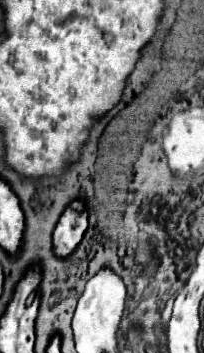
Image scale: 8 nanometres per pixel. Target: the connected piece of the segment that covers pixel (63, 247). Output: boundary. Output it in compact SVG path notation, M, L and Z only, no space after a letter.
M83 200L71 202L63 210L63 214L61 214L61 218L59 218L57 226L55 226L53 246L55 246L57 256L63 256L63 258L69 256L71 250L75 250L75 246L81 242L81 238L83 238L83 234L87 230L87 222L77 222L77 214L75 214L75 210L81 204L83 204Z

